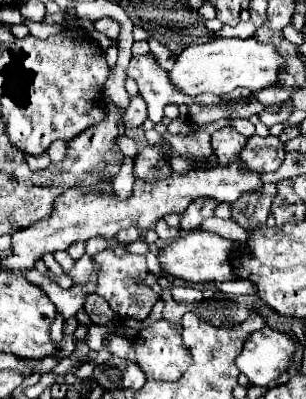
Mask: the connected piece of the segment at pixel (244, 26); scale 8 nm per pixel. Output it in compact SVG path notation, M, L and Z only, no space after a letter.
M240 21L236 27L222 27L216 37L254 37L256 33L256 27L252 25L252 21Z

